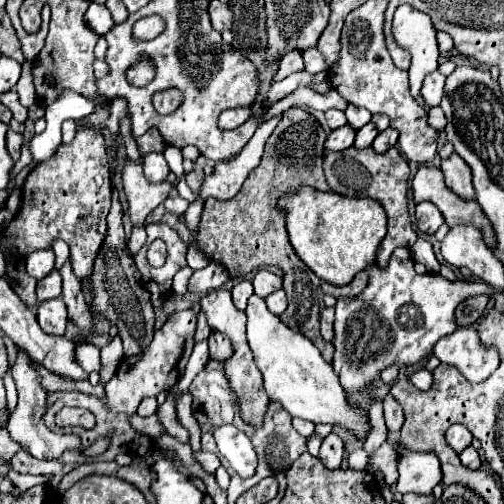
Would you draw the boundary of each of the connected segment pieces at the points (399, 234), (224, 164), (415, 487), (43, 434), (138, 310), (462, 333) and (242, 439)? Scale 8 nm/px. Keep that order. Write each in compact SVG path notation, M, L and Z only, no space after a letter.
M350 147L346 151L338 153L326 153L324 157L324 173L326 181L332 191L346 195L346 197L372 197L382 203L382 207L388 213L388 235L382 241L382 247L378 247L378 263L388 267L390 255L396 247L410 247L416 241L416 231L410 223L408 213L408 189L410 189L410 165L408 159L396 149L390 147L386 153L376 153L372 147L366 151L358 151L356 147Z
M278 113L278 115L270 117L268 121L264 121L256 129L252 139L246 143L246 147L240 151L240 155L229 161L216 162L214 173L204 178L200 189L201 198L215 197L218 200L224 201L224 199L234 197L240 191L242 183L246 181L248 173L254 167L260 165L264 143L270 137L270 133L274 131L274 127L280 123L280 119L282 119L282 113Z
M406 445L398 447L398 493L430 495L442 481L440 461L432 451L412 451Z
M18 351L16 363L10 369L14 381L16 381L16 389L18 389L18 405L16 409L10 413L8 417L8 435L12 441L16 441L22 449L26 449L34 459L56 459L60 457L66 449L76 449L78 447L78 437L74 435L56 435L52 433L44 421L42 415L46 413L46 401L48 401L48 391L42 387L40 383L40 375L32 363L32 359L28 357L26 351Z
M118 195L112 199L112 209L108 213L108 237L94 265L90 287L94 293L94 309L102 311L108 321L120 325L118 331L124 341L124 357L144 353L154 335L154 307L150 303L150 293L140 283L140 273L126 247L126 233L122 227L122 205Z
M458 327L434 345L434 355L456 367L470 383L484 381L496 367L494 349L482 345L474 327Z
M222 425L213 429L218 451L226 459L238 475L254 475L256 471L256 451L250 443L250 439L234 425Z

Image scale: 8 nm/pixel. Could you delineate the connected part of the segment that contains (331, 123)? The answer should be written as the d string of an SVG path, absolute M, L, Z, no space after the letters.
M338 109L326 111L326 119L328 119L328 127L330 127L330 129L338 129L338 127L342 127L342 125L348 123L344 111L338 111Z

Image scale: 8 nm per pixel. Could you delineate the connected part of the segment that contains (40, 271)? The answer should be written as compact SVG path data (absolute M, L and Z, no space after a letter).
M36 251L32 255L26 257L26 265L32 277L36 279L44 279L52 269L54 269L54 251Z

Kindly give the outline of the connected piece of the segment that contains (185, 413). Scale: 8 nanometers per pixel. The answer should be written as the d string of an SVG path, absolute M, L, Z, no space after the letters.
M182 393L182 395L178 397L176 411L178 411L178 419L180 419L182 427L188 429L188 433L190 433L190 445L192 445L192 451L198 451L198 449L200 449L200 427L198 427L198 421L194 419L194 415L192 415L188 393Z

